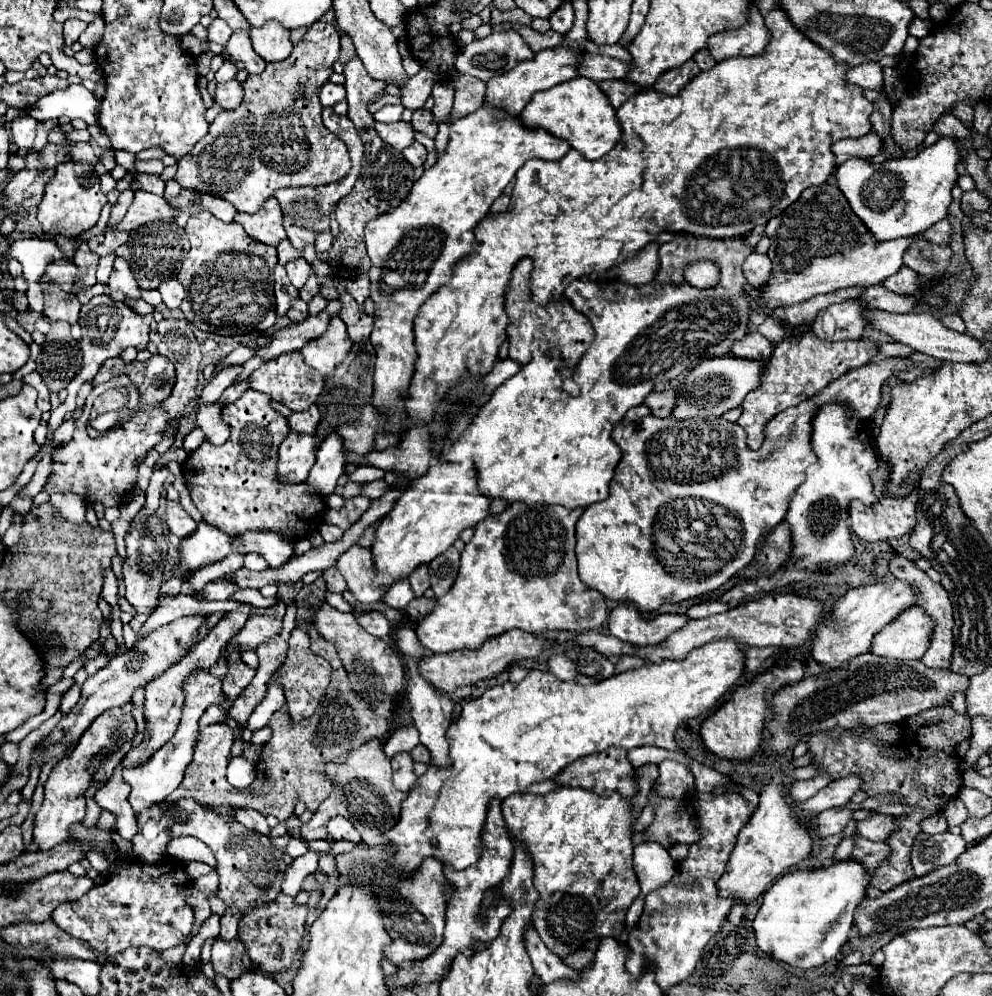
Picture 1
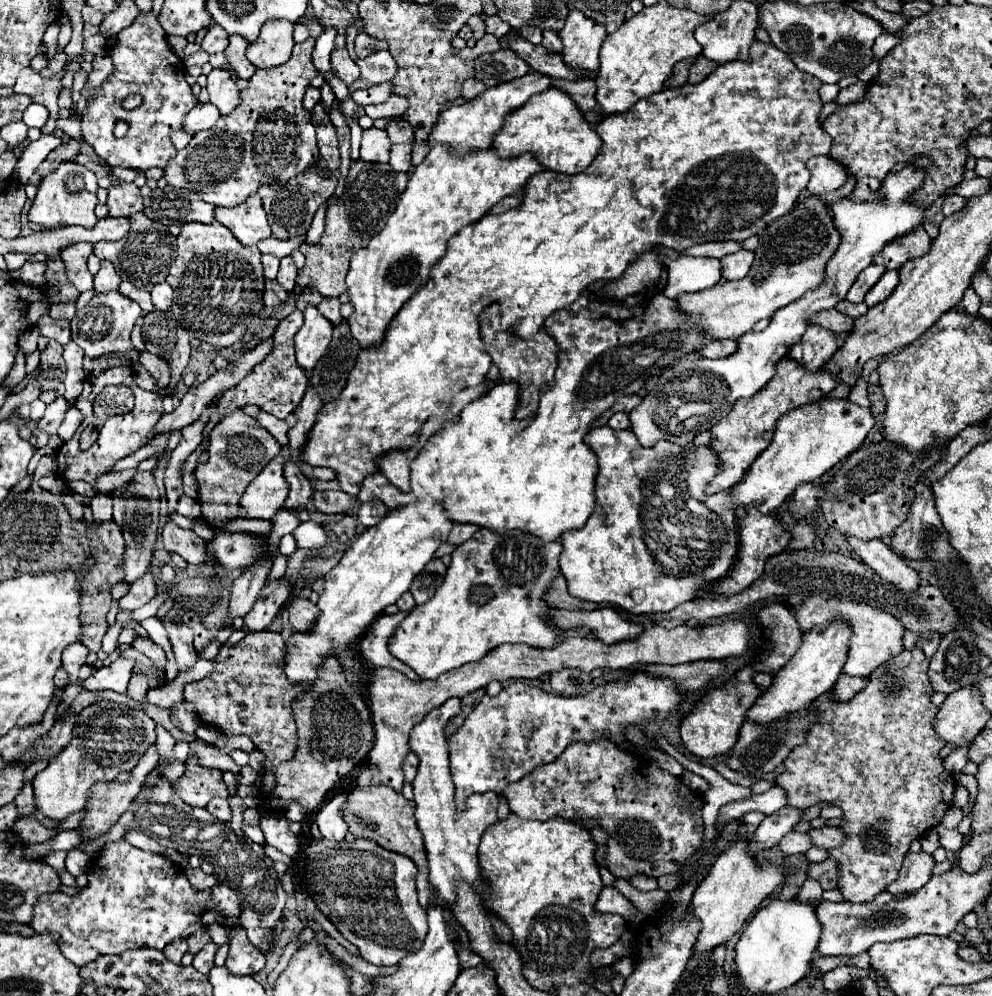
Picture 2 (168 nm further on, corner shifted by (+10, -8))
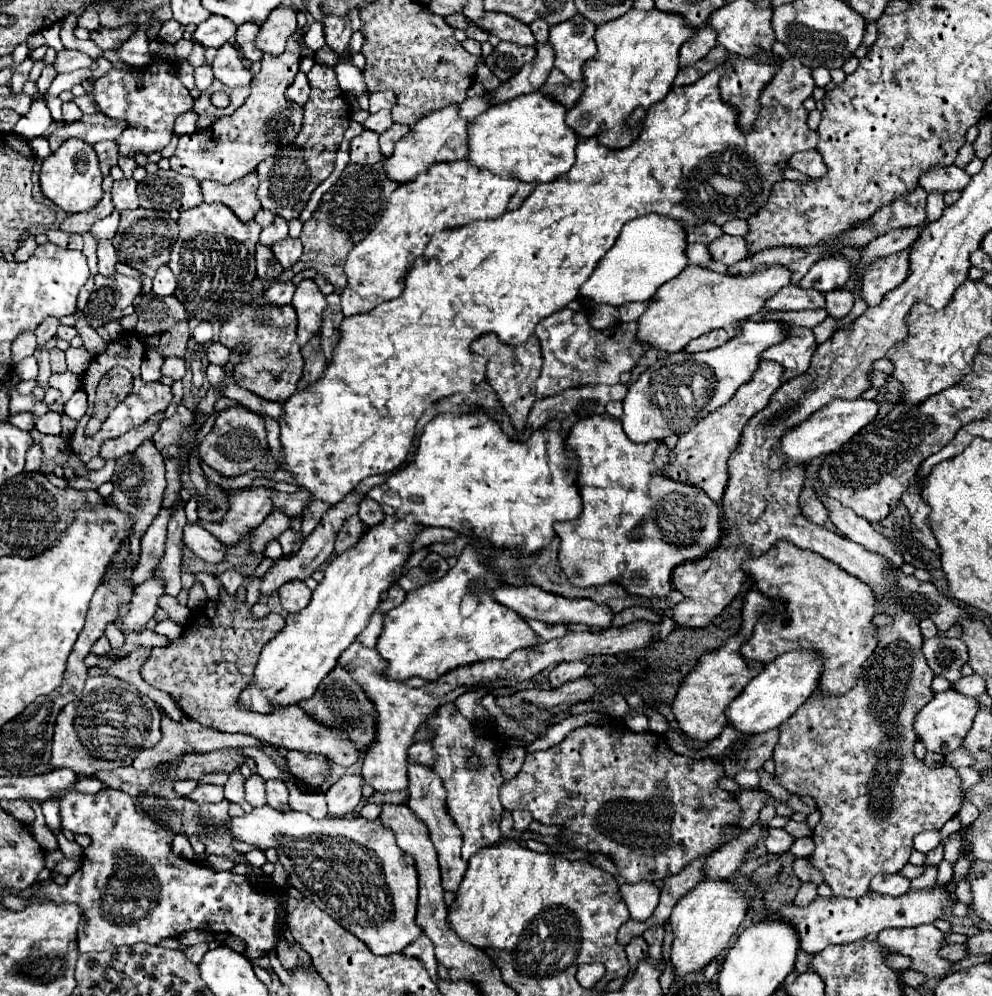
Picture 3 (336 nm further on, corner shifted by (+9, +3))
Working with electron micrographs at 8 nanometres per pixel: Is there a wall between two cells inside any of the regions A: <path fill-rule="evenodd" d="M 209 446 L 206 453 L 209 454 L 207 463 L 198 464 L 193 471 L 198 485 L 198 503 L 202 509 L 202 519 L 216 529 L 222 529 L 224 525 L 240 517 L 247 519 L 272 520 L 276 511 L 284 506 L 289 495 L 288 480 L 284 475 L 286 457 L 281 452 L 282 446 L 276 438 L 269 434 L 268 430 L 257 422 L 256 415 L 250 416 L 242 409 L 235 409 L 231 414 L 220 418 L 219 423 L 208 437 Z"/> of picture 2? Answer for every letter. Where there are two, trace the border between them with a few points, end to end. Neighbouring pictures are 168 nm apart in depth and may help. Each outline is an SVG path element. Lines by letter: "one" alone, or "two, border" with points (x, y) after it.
A: two, border (280, 452), (245, 487), (245, 491), (239, 500), (240, 514), (242, 516)

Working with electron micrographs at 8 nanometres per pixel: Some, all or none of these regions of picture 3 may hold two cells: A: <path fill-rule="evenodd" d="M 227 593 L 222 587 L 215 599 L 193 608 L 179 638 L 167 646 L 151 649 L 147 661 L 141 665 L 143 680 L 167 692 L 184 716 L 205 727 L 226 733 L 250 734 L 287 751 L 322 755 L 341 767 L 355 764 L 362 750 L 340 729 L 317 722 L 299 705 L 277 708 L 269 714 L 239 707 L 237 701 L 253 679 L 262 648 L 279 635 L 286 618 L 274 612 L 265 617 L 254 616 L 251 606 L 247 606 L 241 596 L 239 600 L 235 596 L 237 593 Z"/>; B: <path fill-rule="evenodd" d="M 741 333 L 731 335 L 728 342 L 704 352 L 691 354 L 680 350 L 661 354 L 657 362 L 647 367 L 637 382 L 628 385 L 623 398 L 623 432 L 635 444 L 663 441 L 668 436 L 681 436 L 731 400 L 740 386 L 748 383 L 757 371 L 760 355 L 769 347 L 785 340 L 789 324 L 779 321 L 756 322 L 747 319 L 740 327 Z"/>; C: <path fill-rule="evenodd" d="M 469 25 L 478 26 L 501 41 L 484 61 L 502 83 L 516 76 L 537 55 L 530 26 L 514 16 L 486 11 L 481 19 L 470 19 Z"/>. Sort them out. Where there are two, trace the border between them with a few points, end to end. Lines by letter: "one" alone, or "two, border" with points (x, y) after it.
A: one
B: one
C: two, border (501, 41), (512, 41), (520, 45), (535, 45)

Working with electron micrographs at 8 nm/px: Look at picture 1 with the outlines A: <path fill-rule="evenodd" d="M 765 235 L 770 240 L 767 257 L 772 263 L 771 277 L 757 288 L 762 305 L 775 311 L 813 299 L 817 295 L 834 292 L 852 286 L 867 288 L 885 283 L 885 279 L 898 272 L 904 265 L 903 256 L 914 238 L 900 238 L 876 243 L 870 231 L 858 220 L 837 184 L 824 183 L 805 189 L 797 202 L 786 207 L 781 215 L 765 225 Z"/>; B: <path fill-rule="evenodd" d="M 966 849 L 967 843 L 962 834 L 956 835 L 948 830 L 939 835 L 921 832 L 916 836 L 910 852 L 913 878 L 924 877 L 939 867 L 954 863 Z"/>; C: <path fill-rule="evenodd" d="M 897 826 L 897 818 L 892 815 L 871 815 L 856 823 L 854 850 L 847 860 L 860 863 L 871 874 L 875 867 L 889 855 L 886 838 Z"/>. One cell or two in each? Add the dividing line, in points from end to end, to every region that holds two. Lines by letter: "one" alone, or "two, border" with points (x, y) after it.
A: one
B: one
C: two, border (855, 836), (870, 840), (885, 842)

